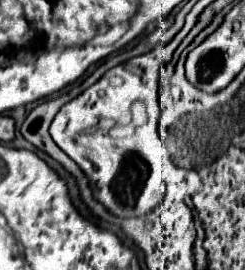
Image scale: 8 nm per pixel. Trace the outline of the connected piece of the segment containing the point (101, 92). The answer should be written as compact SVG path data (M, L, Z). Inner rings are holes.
M187 24L169 44L159 44L151 52L135 56L125 64L119 64L105 72L101 80L97 80L71 102L67 102L51 122L51 138L55 140L55 144L79 164L79 168L89 176L95 198L103 202L115 216L143 216L151 212L163 198L167 176L173 164L157 132L159 72L171 60L175 48L181 44L191 28L193 26ZM135 100L145 102L147 122L129 132L125 130L131 124L129 106ZM113 128L121 128L125 130L125 134L121 138L113 138L109 134Z

